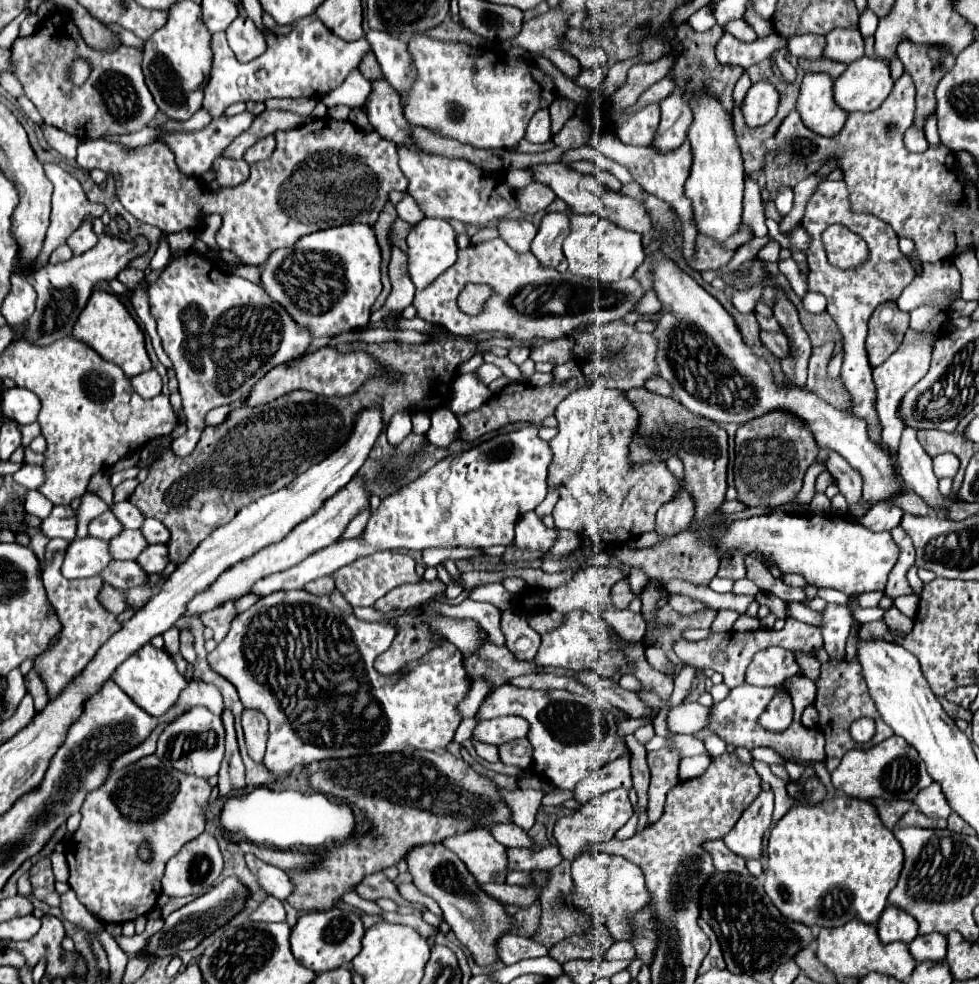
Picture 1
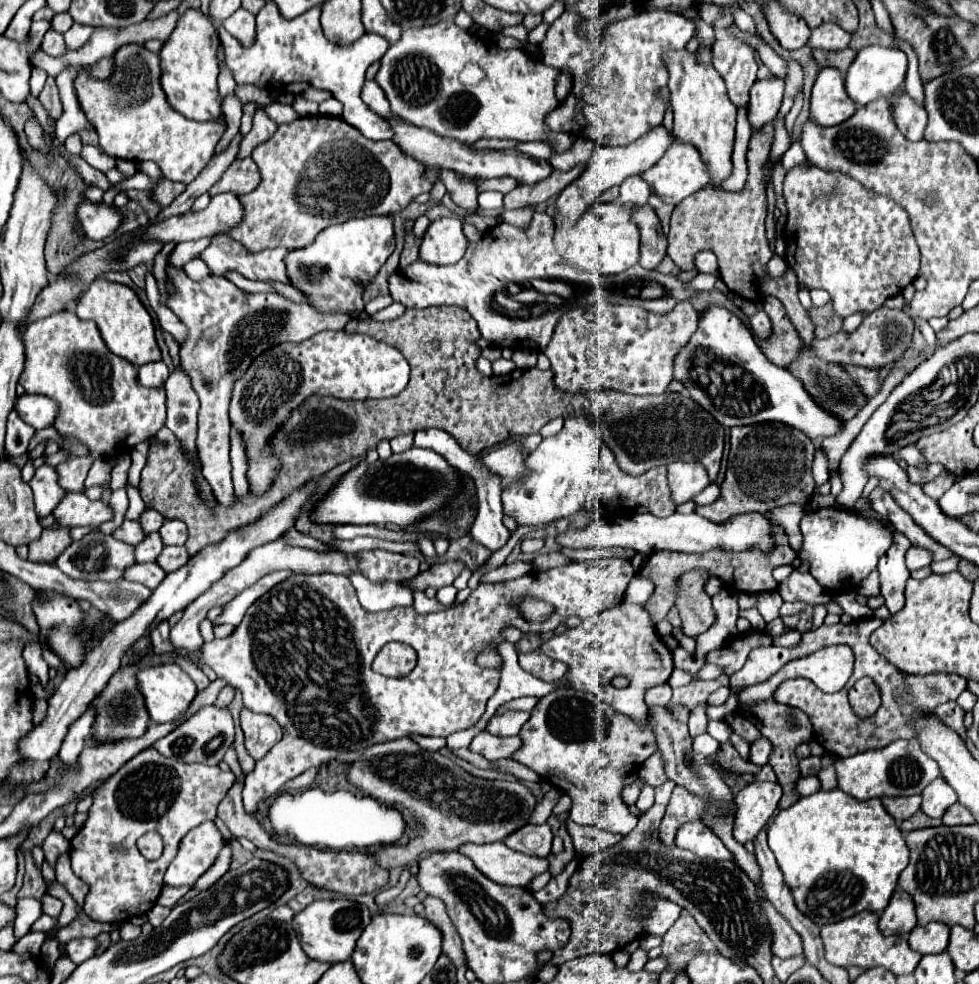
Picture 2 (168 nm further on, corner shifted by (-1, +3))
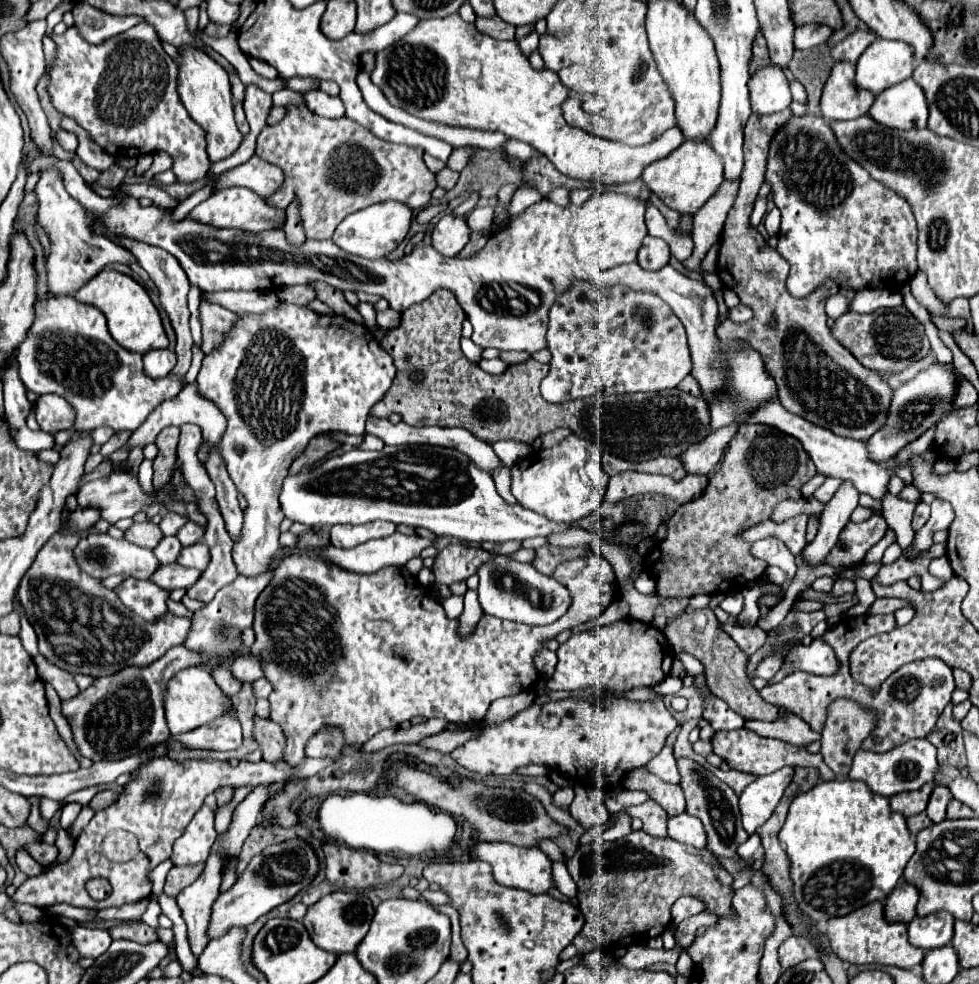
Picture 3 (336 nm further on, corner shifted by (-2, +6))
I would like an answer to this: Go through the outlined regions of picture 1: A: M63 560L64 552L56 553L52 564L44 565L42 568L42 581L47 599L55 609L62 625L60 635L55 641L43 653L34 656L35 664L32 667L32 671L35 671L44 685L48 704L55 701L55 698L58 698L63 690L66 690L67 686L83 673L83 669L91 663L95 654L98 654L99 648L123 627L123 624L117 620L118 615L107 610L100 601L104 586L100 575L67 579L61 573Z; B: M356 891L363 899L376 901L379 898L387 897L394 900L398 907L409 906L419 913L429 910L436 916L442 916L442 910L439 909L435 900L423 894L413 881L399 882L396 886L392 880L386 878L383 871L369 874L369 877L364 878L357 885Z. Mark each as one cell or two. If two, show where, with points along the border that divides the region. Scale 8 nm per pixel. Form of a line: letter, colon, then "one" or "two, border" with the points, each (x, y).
A: one
B: two, border (396, 886), (396, 889), (406, 899), (422, 903), (427, 909)

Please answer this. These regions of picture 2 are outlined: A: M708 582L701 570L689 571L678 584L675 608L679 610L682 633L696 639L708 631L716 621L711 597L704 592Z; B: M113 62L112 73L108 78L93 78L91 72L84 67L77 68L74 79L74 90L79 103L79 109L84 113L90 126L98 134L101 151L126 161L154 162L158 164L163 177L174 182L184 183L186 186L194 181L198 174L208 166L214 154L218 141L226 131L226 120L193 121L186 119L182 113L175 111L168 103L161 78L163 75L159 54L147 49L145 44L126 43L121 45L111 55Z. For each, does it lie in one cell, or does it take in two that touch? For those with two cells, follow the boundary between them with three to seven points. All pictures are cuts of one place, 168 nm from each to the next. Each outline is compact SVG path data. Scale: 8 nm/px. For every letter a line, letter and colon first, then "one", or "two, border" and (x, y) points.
A: one
B: one

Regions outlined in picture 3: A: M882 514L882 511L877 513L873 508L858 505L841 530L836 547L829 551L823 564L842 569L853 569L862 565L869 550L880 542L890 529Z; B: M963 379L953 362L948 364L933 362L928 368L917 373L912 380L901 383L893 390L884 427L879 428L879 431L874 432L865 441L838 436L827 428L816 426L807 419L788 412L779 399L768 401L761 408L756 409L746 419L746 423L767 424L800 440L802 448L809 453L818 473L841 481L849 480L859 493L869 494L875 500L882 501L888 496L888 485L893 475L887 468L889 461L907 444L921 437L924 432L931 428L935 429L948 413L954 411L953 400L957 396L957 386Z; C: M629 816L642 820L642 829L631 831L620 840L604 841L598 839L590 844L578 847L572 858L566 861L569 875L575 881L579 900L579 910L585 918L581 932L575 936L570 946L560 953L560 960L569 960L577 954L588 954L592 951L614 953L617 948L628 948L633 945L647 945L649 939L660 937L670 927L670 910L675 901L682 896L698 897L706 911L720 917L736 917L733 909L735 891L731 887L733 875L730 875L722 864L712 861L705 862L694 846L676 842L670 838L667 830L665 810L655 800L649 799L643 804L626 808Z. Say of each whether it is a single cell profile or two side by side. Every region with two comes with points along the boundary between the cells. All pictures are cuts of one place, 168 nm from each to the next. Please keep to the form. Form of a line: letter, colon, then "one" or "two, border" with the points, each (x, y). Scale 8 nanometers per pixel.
A: two, border (881, 515), (875, 514), (860, 521), (850, 520)
B: two, border (863, 441), (862, 444), (867, 450), (867, 456), (871, 460), (886, 466)
C: two, border (642, 830), (657, 836), (668, 835)

